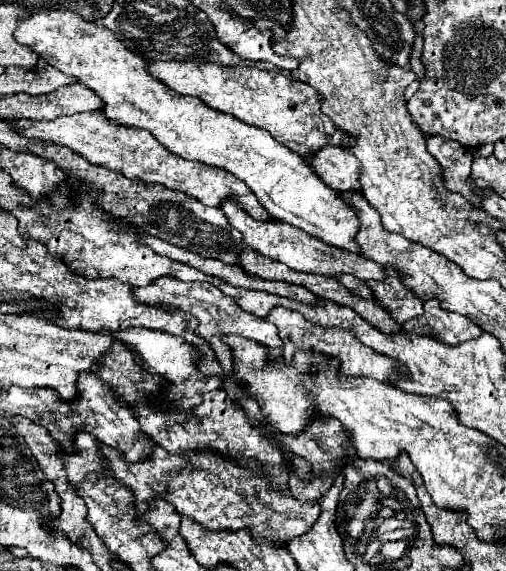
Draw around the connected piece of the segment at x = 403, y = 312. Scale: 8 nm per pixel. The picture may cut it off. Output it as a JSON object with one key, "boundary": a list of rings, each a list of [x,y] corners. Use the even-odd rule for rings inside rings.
{"boundary":[[[389,269],[385,271],[387,271],[385,283],[369,281],[367,287],[373,291],[373,297],[391,315],[391,319],[395,319],[401,325],[413,317],[423,315],[423,301],[417,299],[413,291],[403,287],[403,283],[399,283],[399,275],[395,271]]]}

